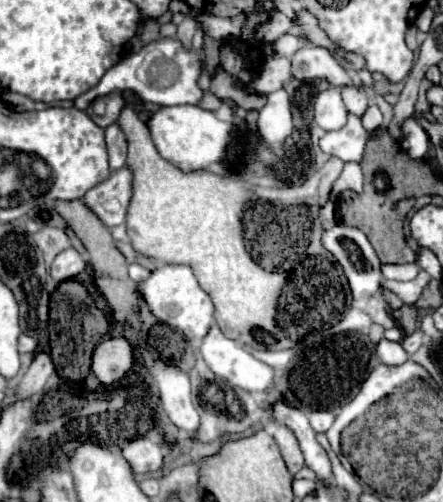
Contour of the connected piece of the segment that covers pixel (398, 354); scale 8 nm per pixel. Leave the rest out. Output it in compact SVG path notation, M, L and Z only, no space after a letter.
M382 339L378 343L378 351L376 351L380 363L384 365L402 365L408 361L408 353L402 349L400 343L394 343L394 341L388 341L388 339Z

